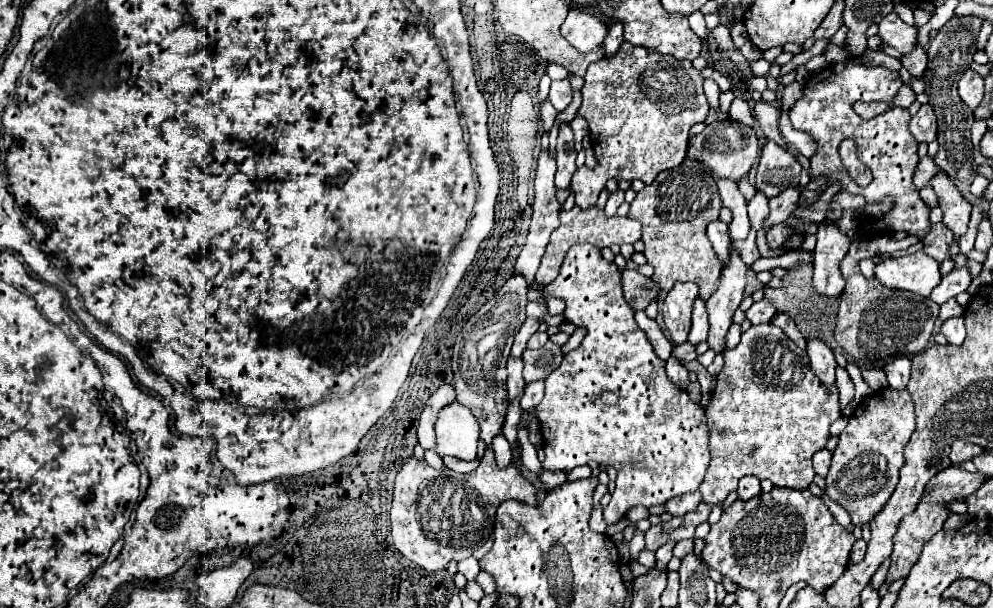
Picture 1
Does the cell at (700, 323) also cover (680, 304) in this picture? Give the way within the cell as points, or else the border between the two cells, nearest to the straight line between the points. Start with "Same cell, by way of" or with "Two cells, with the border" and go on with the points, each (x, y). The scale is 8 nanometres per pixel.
Two cells, with the border (688, 341), (688, 335), (692, 326), (692, 307), (695, 303), (695, 300), (698, 297), (700, 297)

